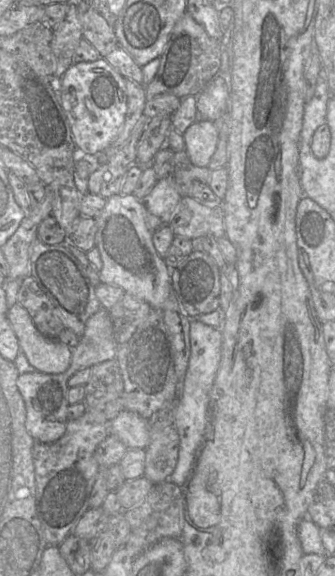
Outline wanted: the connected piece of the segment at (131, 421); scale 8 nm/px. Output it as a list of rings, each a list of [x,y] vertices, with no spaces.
[[[124,410],[106,426],[127,448],[145,450],[152,439],[149,420],[135,412]]]

